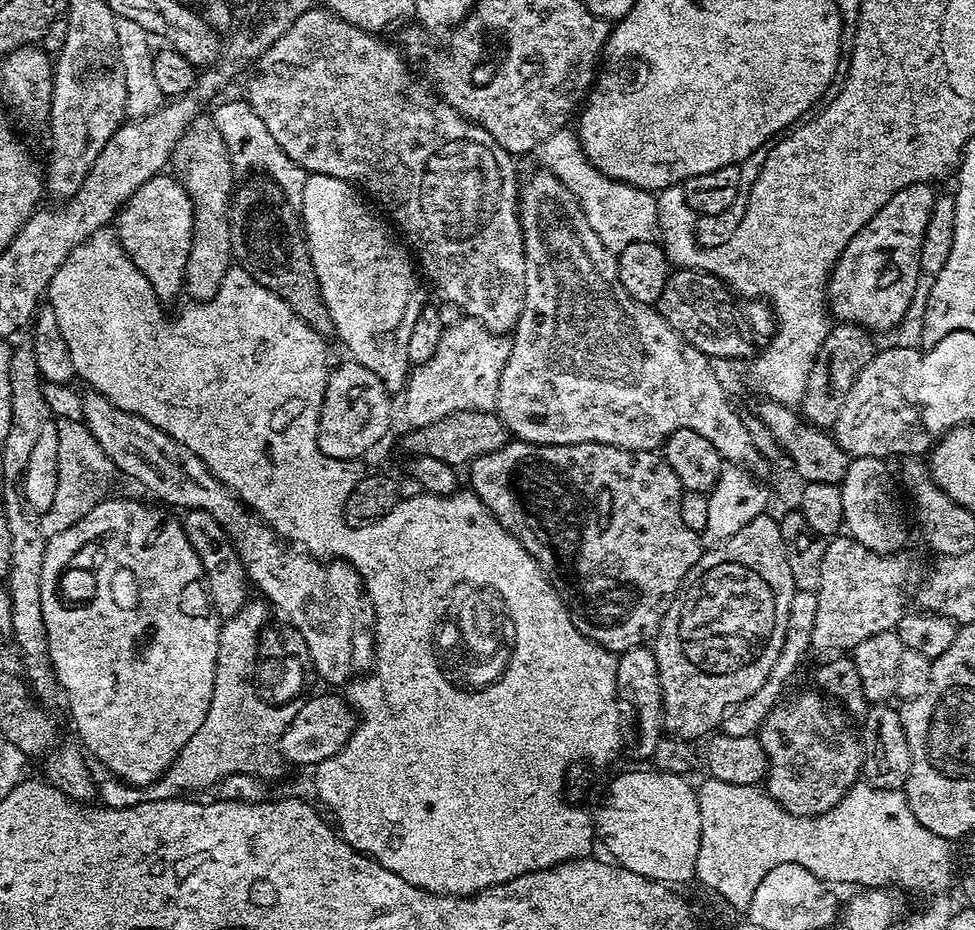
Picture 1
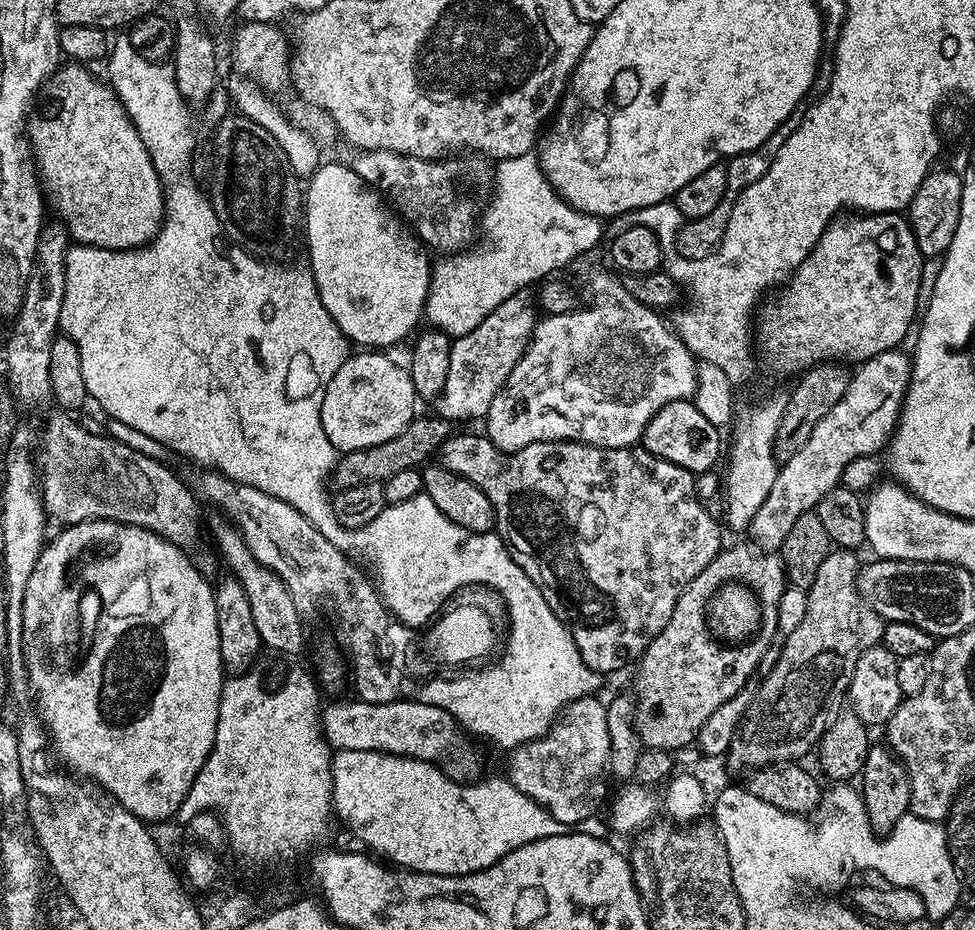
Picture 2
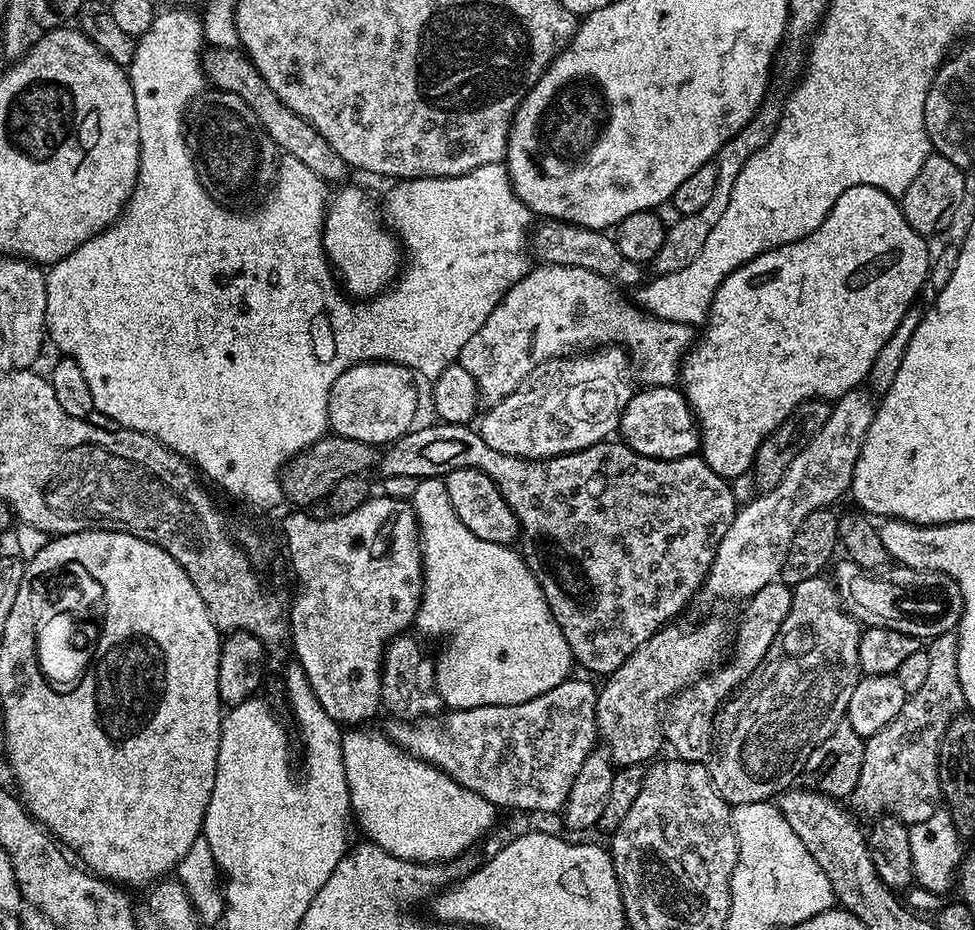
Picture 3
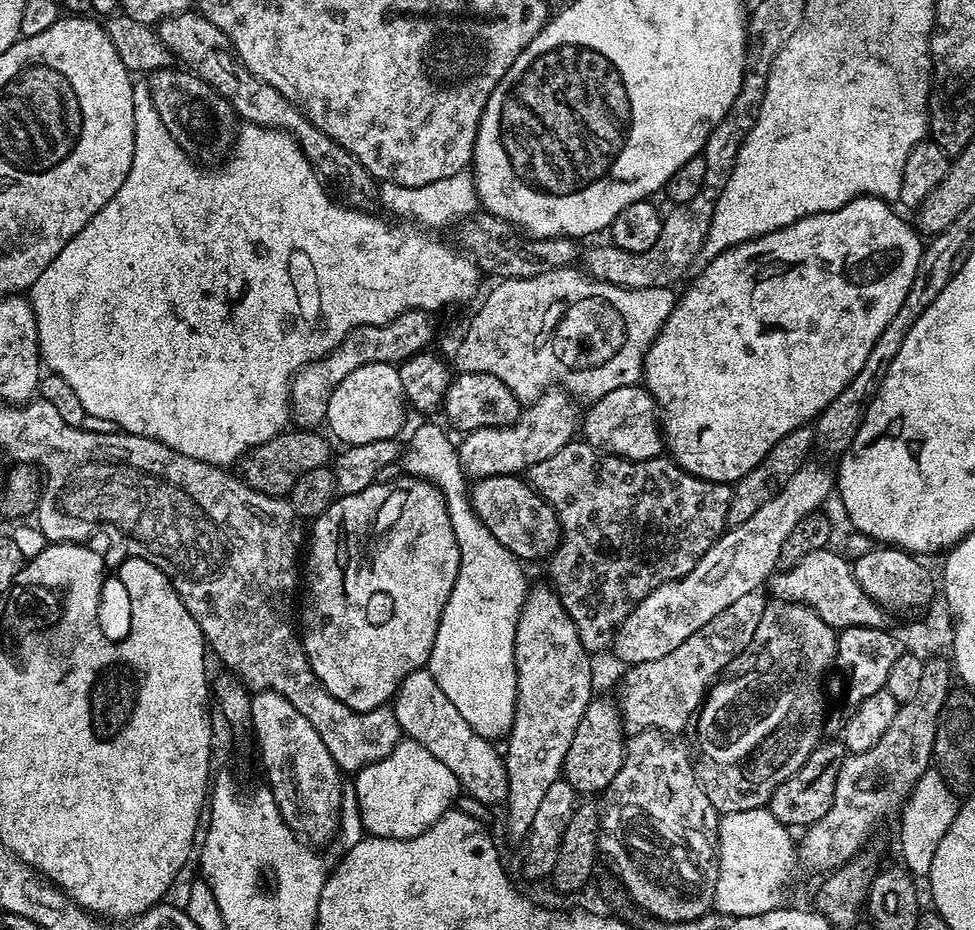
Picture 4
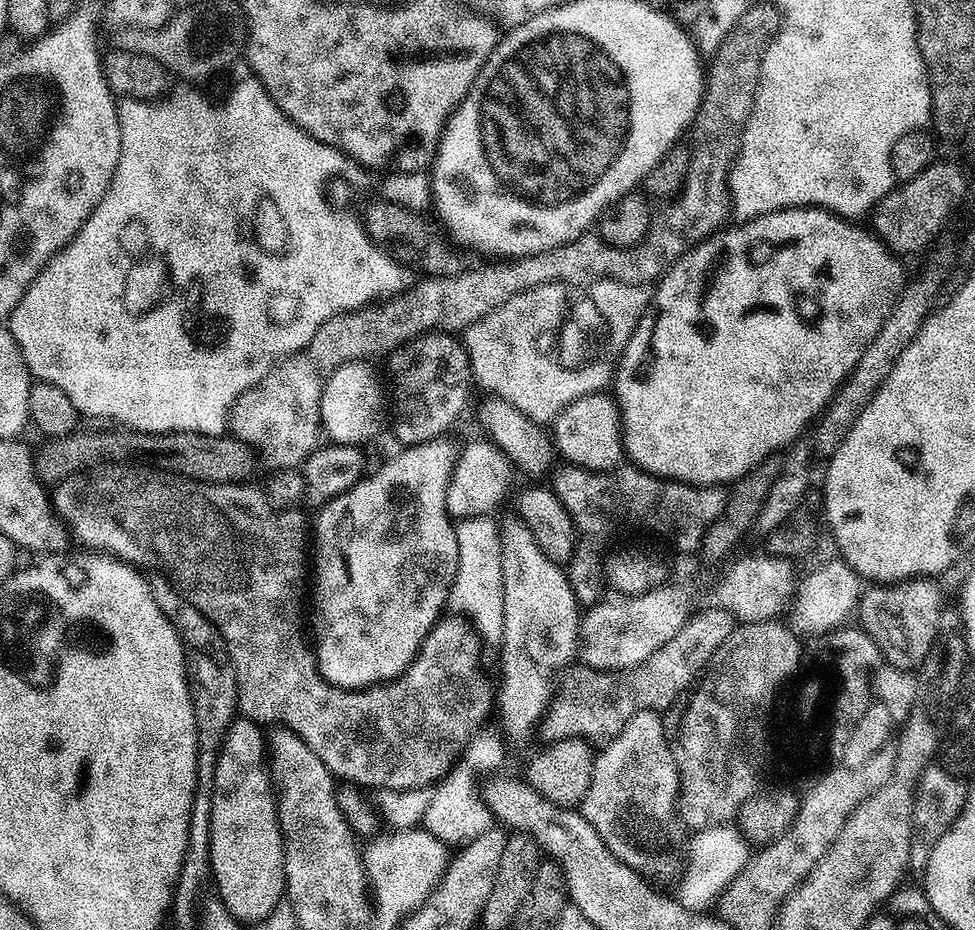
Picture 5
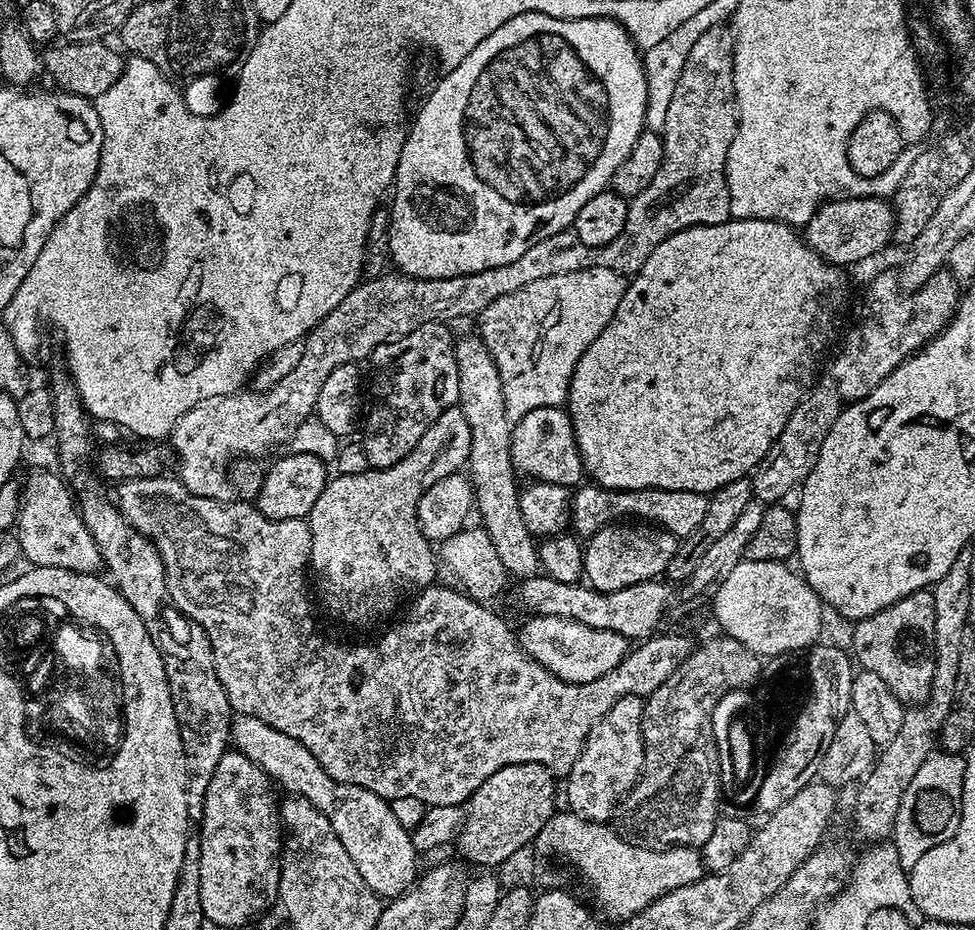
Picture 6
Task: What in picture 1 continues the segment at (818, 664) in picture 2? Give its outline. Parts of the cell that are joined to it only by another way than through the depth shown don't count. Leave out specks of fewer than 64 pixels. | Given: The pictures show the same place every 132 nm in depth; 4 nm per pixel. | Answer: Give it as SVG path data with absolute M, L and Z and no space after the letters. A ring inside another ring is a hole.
M847 534L837 535L828 540L826 554L822 558L822 582L816 588L818 598L818 618L814 622L812 635L812 648L832 654L837 650L851 650L866 638L874 634L891 632L896 623L902 619L906 611L904 603L910 600L908 583L912 580L912 564L904 554L885 554L882 552L869 552Z

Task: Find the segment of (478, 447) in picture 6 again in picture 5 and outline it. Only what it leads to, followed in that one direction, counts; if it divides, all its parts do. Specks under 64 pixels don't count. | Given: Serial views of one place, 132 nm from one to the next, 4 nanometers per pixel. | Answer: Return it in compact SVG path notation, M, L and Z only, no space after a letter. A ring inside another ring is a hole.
M509 514L504 521L502 519L499 521L498 527L502 546L504 594L502 638L498 645L501 672L500 684L498 680L498 716L500 712L501 724L499 727L509 741L524 740L535 728L537 731L538 725L543 721L553 695L557 691L558 677L577 659L582 608L570 586L567 571L561 565L552 562L542 552L542 547L538 546L526 522L520 520L515 514Z

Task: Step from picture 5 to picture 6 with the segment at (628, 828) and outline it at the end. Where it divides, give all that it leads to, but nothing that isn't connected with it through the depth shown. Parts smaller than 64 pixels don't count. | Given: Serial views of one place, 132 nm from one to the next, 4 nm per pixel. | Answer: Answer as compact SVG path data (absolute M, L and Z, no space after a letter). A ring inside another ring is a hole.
M639 696L618 698L614 706L592 729L583 750L572 763L566 783L568 783L567 807L575 816L593 822L610 820L612 811L632 791L644 771L644 739L640 729L640 719L644 713L644 700Z

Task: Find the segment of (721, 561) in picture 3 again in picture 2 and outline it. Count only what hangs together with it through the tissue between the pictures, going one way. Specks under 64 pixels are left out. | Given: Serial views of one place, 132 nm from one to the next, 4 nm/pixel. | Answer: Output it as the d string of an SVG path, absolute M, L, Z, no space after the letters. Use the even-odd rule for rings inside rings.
M893 350L883 352L874 358L863 361L859 365L857 372L851 373L846 394L838 398L834 410L814 426L806 446L794 454L786 463L780 465L780 473L774 482L774 487L770 489L770 495L766 502L758 509L758 514L754 514L750 536L755 543L765 550L778 550L784 544L786 534L790 534L790 526L802 518L802 514L813 511L816 503L830 490L834 490L844 479L846 466L863 456L876 456L885 451L886 445L892 438L892 433L896 431L896 424L900 421L900 408L904 404L904 395L908 389L908 383L912 380L912 361L909 353L904 350Z

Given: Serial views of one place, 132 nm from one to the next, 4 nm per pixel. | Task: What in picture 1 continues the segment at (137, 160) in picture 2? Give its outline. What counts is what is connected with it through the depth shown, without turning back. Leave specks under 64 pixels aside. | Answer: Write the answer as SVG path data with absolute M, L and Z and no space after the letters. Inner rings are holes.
M161 174L147 180L114 217L119 247L164 302L174 299L176 291L184 288L184 268L191 248L192 209L191 199L176 177Z

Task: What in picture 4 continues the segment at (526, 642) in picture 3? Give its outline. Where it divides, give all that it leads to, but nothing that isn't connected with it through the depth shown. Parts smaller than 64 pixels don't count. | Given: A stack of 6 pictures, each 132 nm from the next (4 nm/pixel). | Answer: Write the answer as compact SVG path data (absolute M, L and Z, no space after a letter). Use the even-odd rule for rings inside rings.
M420 424L412 432L412 437L408 440L408 448L406 444L406 451L402 456L402 468L403 471L409 476L418 476L423 479L429 480L431 484L436 485L436 489L440 491L444 496L444 501L448 507L448 513L450 514L450 526L454 526L454 538L458 542L458 550L460 551L460 565L458 566L458 578L454 582L454 590L450 590L450 598L446 602L446 606L442 610L442 618L438 622L438 634L434 638L434 650L430 650L430 658L426 665L428 672L434 678L434 682L438 682L438 686L442 690L442 694L446 694L446 698L450 698L450 702L454 702L454 706L457 707L459 714L462 718L466 719L473 730L478 735L486 737L491 740L505 737L512 728L514 710L516 709L516 663L514 662L514 636L518 630L518 618L522 614L522 606L526 602L528 597L528 590L530 587L530 581L524 577L525 565L506 548L502 546L500 542L492 534L490 530L483 525L478 518L478 514L472 509L471 502L469 500L469 485L466 483L466 477L464 474L464 468L460 464L460 454L455 443L451 444L448 441L448 436L444 433L445 425L440 424Z

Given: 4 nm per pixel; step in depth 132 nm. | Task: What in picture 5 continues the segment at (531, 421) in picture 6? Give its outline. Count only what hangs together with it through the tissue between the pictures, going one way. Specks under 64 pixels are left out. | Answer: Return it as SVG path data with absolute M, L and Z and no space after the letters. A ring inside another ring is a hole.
M591 392L588 396L570 402L556 415L550 425L554 448L569 464L595 472L610 472L621 467L625 459L624 433L620 426L620 408L615 399L604 392Z

